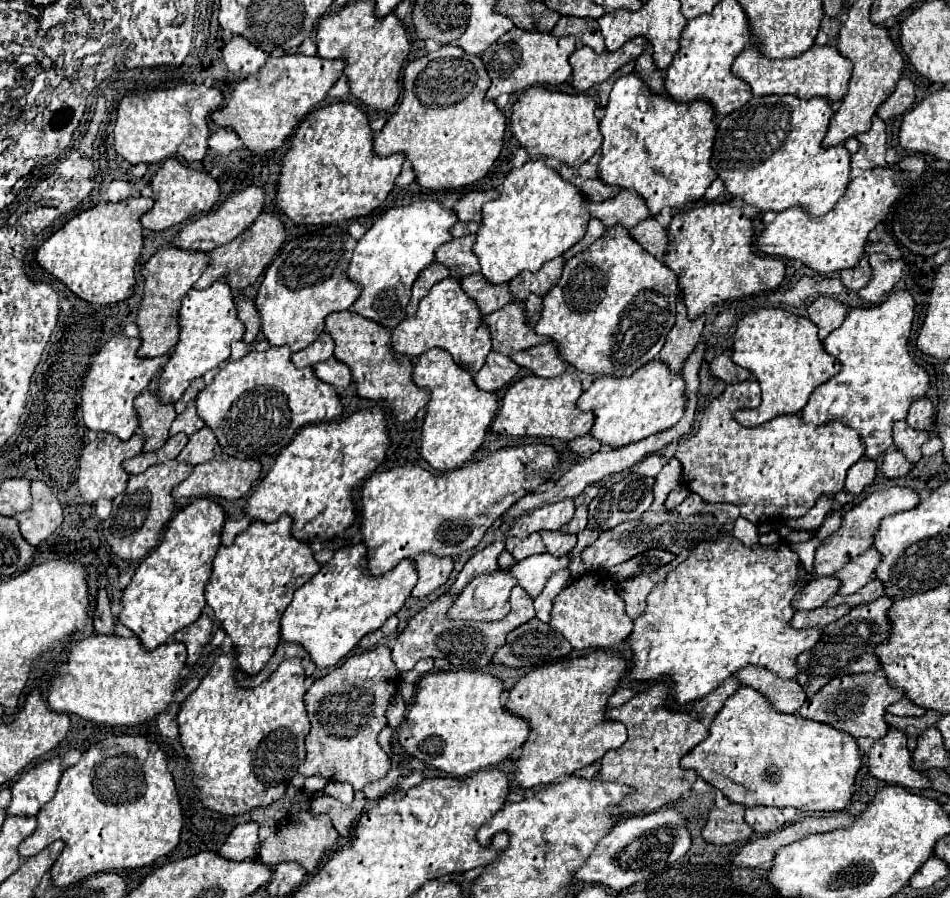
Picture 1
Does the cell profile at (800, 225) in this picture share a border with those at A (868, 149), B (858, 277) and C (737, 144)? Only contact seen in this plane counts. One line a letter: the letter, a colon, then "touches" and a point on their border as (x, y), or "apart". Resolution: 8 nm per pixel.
A: touches (876, 167)
B: touches (850, 267)
C: touches (809, 213)

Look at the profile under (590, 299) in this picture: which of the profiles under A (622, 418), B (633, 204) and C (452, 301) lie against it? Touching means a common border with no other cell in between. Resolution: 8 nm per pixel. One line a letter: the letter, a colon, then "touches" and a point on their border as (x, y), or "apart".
A: touches (629, 375)
B: touches (617, 225)
C: apart

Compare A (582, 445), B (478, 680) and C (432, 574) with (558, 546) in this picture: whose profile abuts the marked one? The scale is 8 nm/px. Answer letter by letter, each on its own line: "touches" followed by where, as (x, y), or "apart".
A: apart
B: apart
C: apart

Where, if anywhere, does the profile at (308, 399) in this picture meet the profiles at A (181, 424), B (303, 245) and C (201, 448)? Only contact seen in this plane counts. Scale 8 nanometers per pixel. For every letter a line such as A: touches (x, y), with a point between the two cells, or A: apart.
A: touches (198, 414)
B: touches (283, 345)
C: touches (212, 433)

